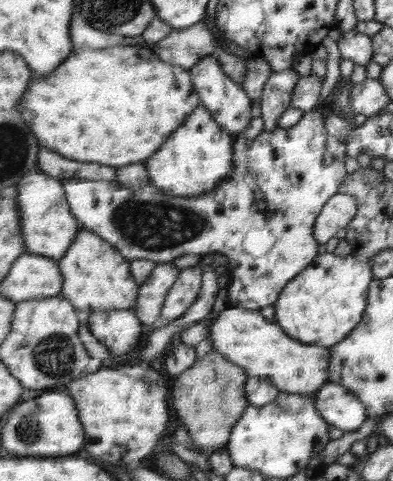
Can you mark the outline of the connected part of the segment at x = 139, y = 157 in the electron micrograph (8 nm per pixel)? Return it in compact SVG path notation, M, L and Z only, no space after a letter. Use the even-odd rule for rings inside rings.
M120 45L93 50L76 49L48 76L33 76L20 102L21 116L34 128L43 148L66 158L111 167L145 163L195 111L202 106L192 73L158 59L148 49Z

